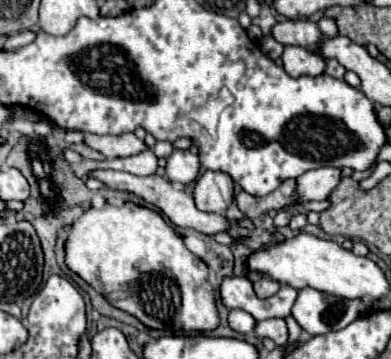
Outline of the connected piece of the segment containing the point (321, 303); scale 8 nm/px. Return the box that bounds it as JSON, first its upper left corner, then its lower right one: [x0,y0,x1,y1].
[291,287,367,335]

